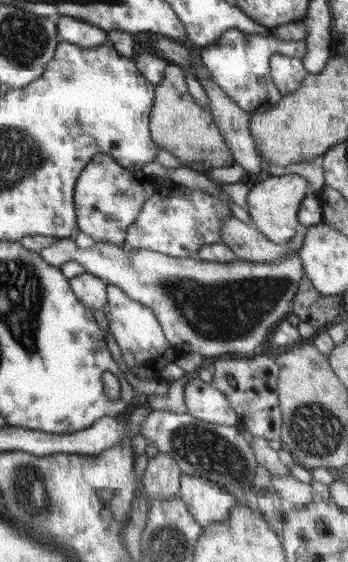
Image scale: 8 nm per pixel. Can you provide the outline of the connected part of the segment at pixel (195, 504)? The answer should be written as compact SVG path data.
M182 473L178 495L203 527L229 518L239 501L220 484L199 475Z

